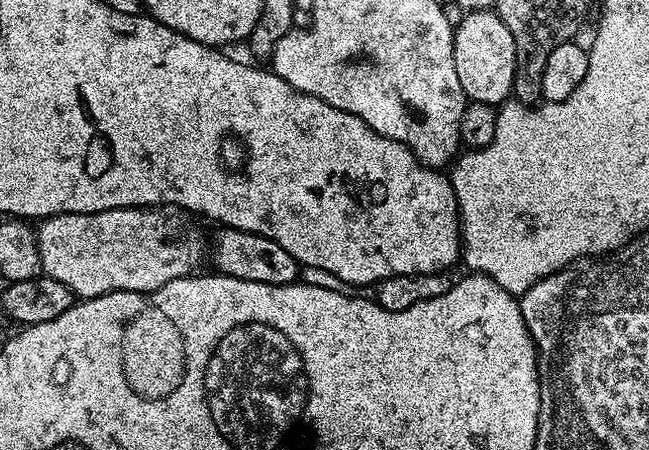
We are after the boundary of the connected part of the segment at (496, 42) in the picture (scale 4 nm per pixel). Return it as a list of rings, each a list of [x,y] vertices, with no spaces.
[[[464,12],[455,25],[454,62],[462,82],[465,97],[474,104],[500,106],[513,95],[512,83],[516,77],[516,47],[514,34],[495,12]]]

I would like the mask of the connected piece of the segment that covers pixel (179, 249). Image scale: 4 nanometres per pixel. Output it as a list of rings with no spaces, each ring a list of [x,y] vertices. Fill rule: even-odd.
[[[115,208],[94,214],[46,216],[35,229],[41,273],[66,286],[73,297],[89,300],[111,292],[153,292],[179,276],[191,276],[200,264],[200,248],[188,240],[168,240],[168,220],[163,211]]]

